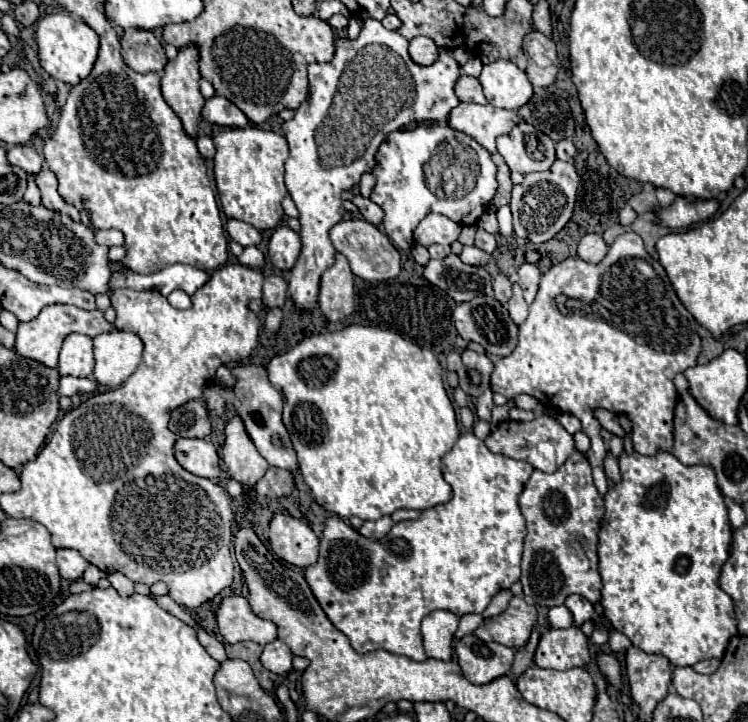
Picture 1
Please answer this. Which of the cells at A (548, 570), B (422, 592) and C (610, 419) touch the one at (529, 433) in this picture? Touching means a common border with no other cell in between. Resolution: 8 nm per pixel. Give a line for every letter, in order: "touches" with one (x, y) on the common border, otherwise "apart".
A: touches (557, 467)
B: touches (507, 456)
C: apart

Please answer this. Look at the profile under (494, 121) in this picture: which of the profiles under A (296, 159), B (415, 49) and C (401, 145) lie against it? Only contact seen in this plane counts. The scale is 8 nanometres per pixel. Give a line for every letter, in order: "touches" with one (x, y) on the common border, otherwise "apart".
A: touches (451, 110)
B: apart
C: touches (469, 136)

